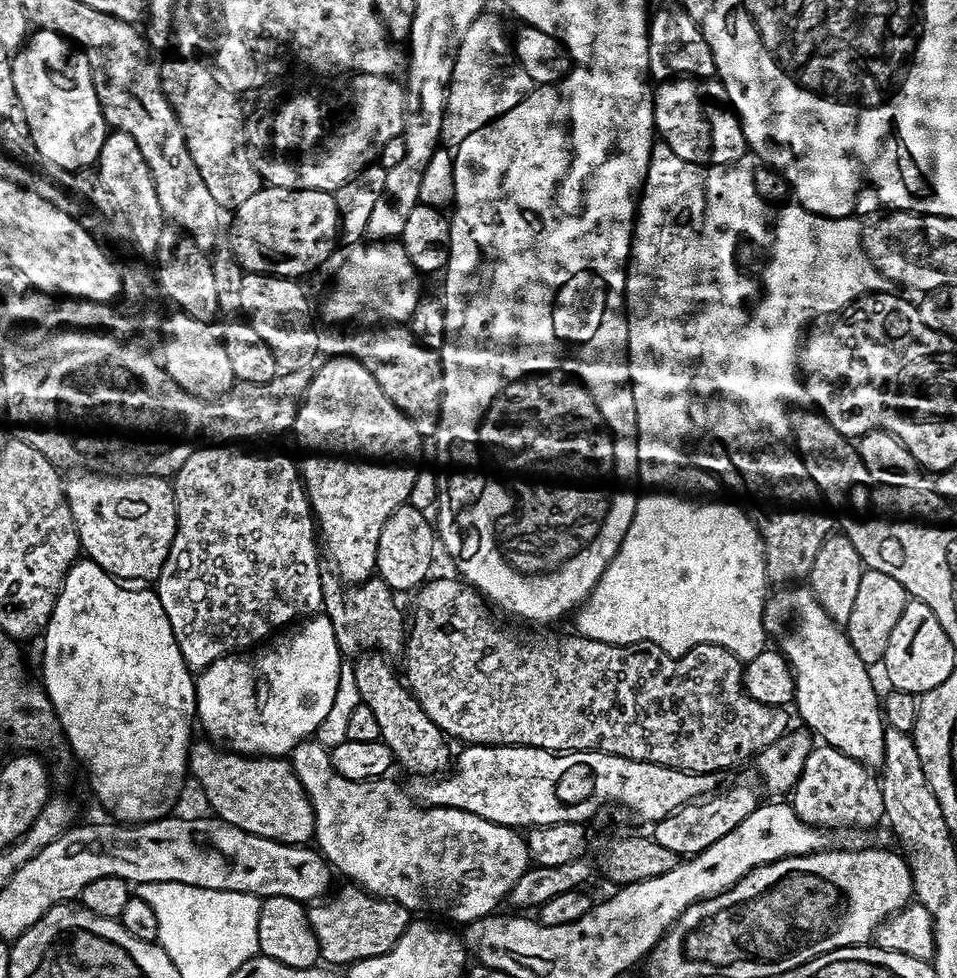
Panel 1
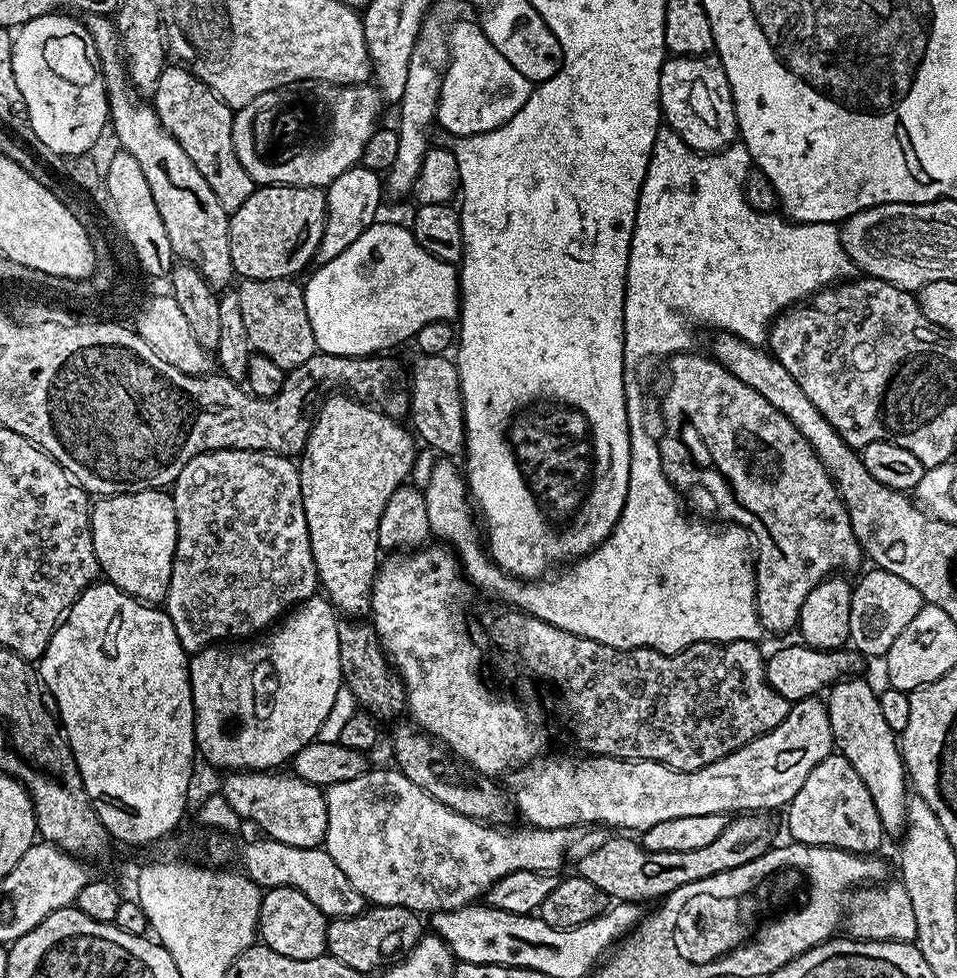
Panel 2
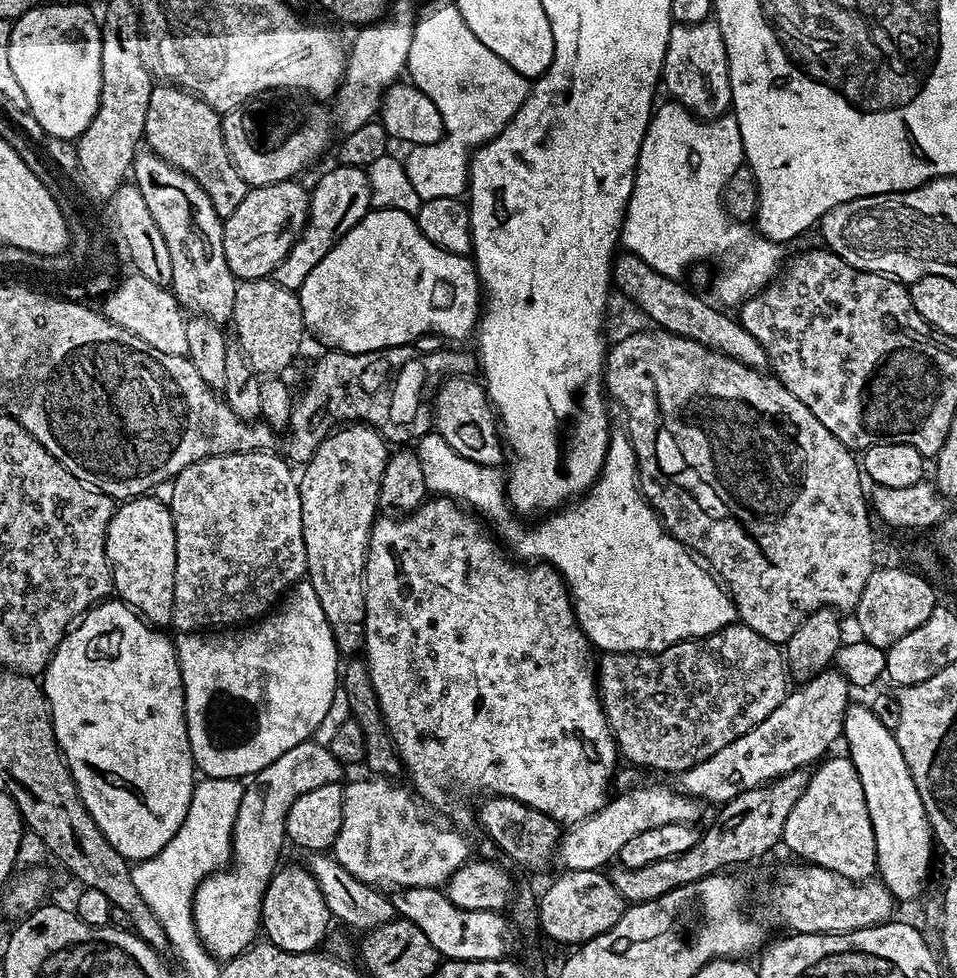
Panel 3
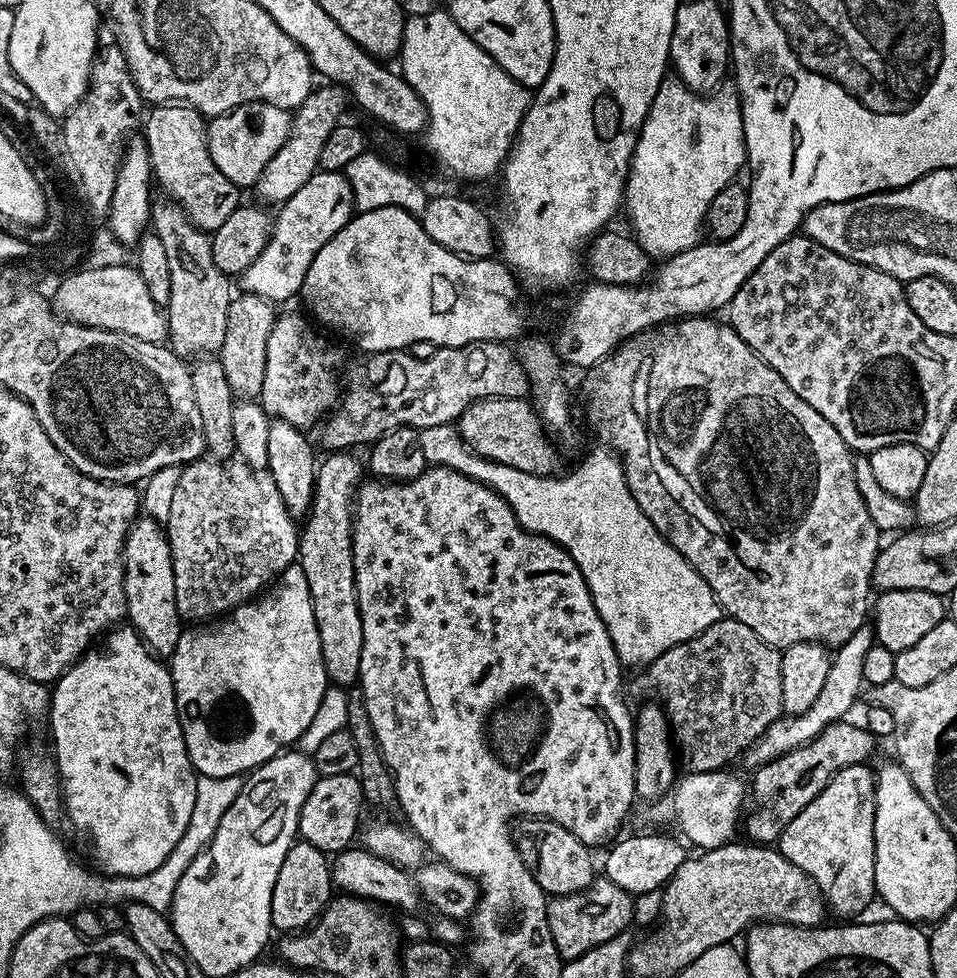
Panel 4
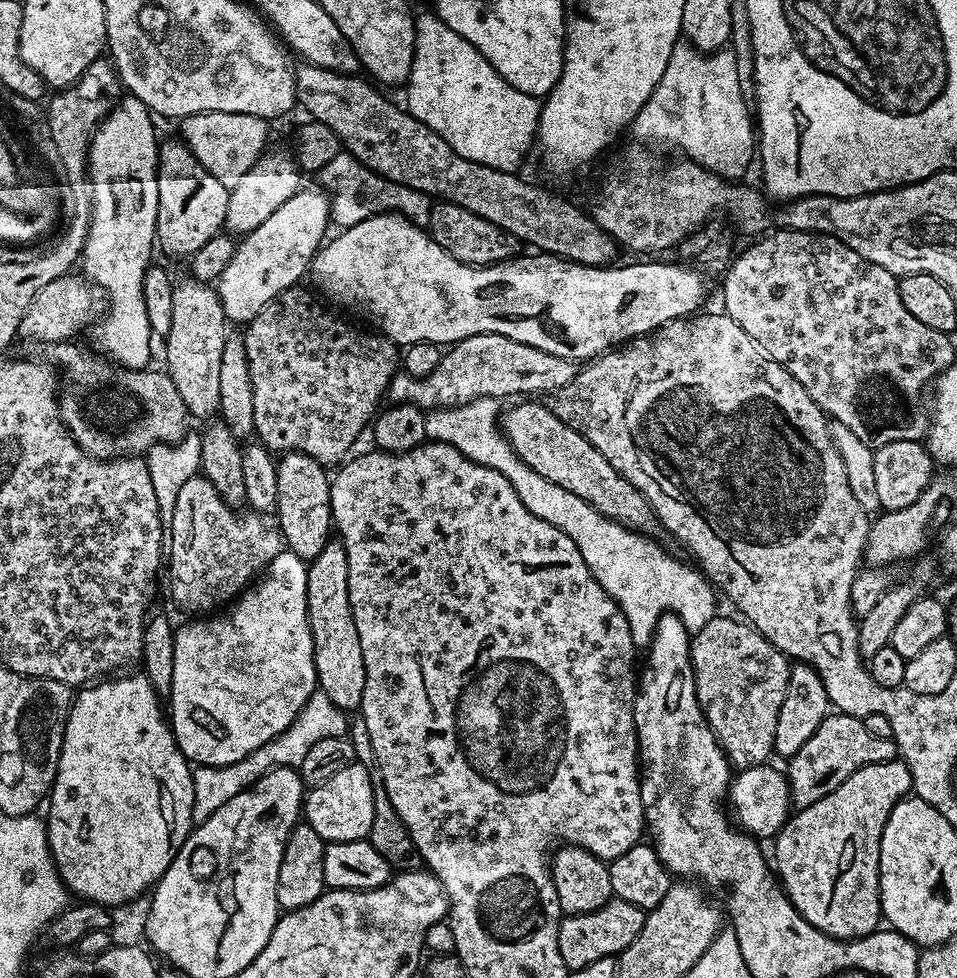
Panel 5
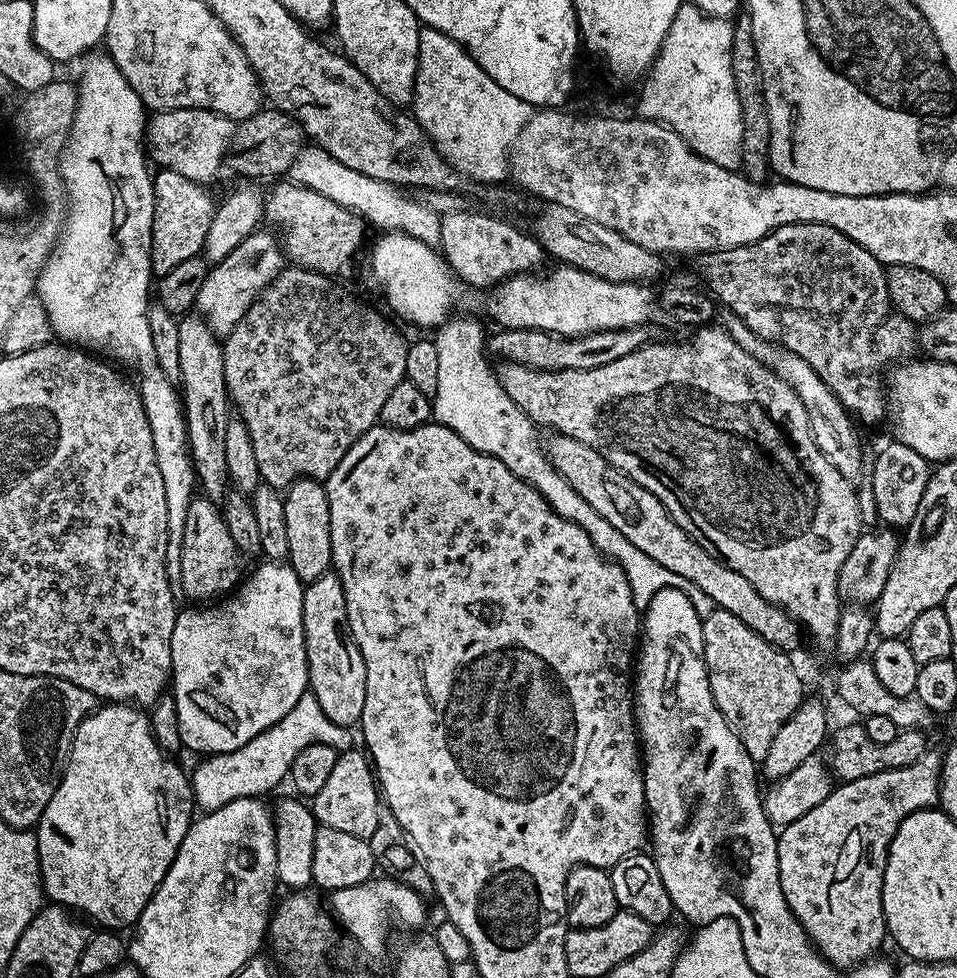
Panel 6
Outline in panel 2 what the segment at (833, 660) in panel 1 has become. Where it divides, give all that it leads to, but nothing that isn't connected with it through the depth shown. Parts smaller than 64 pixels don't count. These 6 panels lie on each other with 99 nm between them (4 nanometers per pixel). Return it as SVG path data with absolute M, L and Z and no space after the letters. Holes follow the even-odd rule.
M845 678L833 685L826 696L830 730L839 755L845 756L858 770L858 778L870 790L870 798L878 810L885 833L903 833L908 788L904 757L900 754L897 733L886 726L878 706L878 692L861 678Z

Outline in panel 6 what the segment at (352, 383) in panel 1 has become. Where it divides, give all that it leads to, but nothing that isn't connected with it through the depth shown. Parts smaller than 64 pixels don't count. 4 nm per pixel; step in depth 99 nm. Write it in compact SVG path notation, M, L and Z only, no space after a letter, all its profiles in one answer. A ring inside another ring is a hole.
M329 570L322 578L314 578L314 582L306 585L302 598L302 626L306 642L306 662L308 663L308 687L318 698L318 706L326 713L326 718L343 728L359 725L362 718L362 705L366 703L366 662L362 662L362 654L348 629L346 614L346 594L342 590L342 582L335 571Z

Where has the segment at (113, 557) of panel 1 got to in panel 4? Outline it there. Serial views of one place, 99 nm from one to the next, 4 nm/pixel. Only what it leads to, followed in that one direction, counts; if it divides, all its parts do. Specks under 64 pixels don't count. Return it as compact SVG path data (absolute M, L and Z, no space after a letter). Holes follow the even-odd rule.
M151 518L137 519L128 531L124 543L124 589L127 623L156 656L170 658L186 624L178 610L178 598L174 598L174 566L168 533Z

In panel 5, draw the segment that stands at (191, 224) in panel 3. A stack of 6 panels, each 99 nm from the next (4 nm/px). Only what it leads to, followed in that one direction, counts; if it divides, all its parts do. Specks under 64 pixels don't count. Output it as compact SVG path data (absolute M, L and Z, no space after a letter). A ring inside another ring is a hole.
M185 278L174 290L174 311L170 334L163 341L164 356L168 359L168 377L178 386L189 417L207 421L220 411L218 381L222 366L222 350L226 335L222 302L212 284Z

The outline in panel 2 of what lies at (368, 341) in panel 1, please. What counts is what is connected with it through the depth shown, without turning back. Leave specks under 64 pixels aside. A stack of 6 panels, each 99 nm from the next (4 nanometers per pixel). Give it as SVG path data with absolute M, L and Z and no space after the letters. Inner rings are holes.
M447 355L442 356L420 356L417 359L417 364L412 368L412 396L410 392L410 412L412 408L412 424L411 427L414 429L415 435L420 436L433 448L434 451L440 452L436 454L443 454L445 457L455 457L455 452L459 453L464 447L464 399L460 396L460 375L456 369L455 363Z

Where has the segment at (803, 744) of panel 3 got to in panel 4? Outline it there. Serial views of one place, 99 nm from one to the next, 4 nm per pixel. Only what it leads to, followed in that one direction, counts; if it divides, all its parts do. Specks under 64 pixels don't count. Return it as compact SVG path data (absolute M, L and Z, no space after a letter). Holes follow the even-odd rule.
M865 626L854 630L854 634L850 634L850 638L846 638L846 642L835 649L834 655L831 657L832 665L826 674L826 683L823 684L814 706L810 706L810 710L806 710L801 716L781 715L779 720L775 720L761 734L755 744L748 747L742 757L742 764L745 764L749 770L755 770L761 764L770 762L806 742L818 738L818 734L822 734L822 730L826 730L826 726L845 719L849 715L847 712L855 706L856 699L860 696L860 687L865 687L864 663L866 654L872 648L873 643L874 632L871 627Z

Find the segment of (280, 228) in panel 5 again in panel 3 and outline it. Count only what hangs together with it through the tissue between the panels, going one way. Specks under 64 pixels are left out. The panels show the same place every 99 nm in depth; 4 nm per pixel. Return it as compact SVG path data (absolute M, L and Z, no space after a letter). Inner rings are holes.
M341 164L333 166L316 185L310 188L308 221L294 242L288 257L276 268L274 279L282 286L299 290L302 282L310 275L310 270L330 254L330 250L370 211L372 190L368 185L365 169Z

